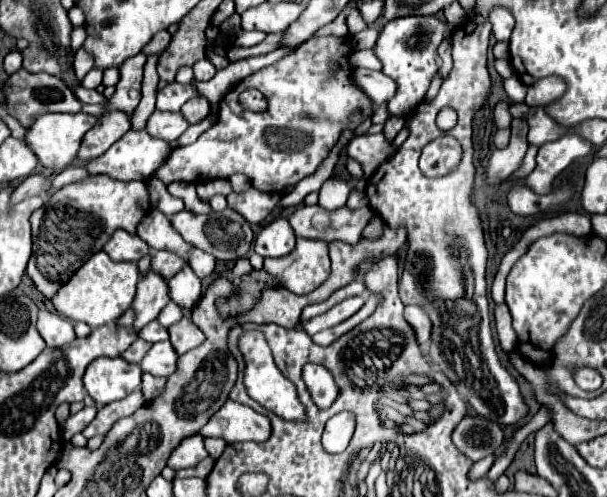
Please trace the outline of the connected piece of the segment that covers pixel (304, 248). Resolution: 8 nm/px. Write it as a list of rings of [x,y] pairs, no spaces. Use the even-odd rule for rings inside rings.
[[[299,238],[291,254],[283,258],[265,258],[265,270],[287,290],[309,294],[327,280],[327,244],[323,240]]]

